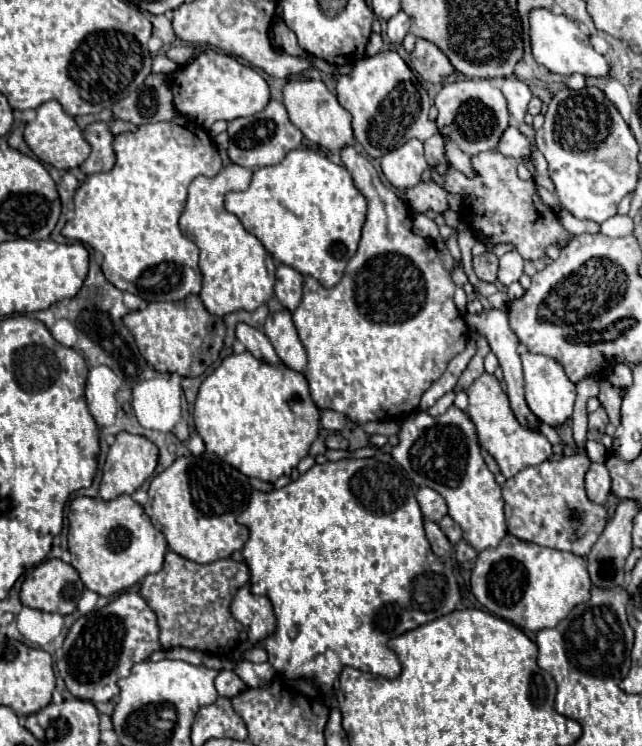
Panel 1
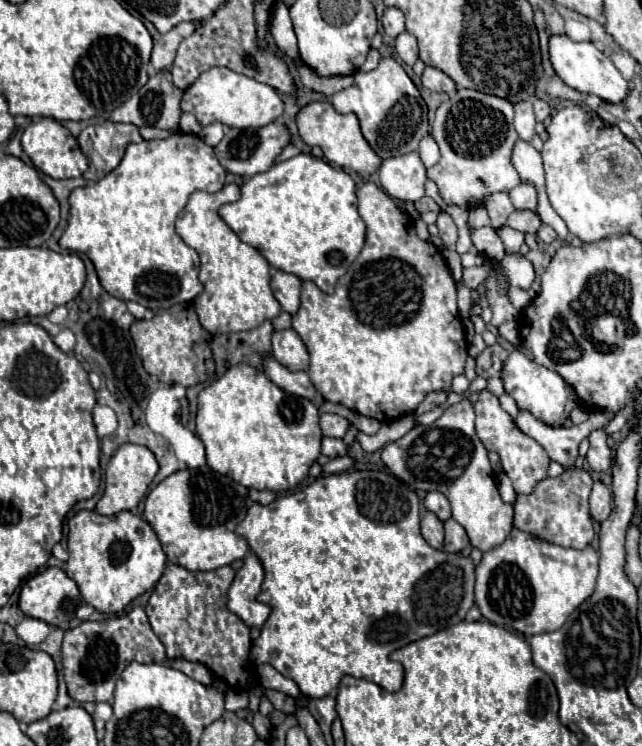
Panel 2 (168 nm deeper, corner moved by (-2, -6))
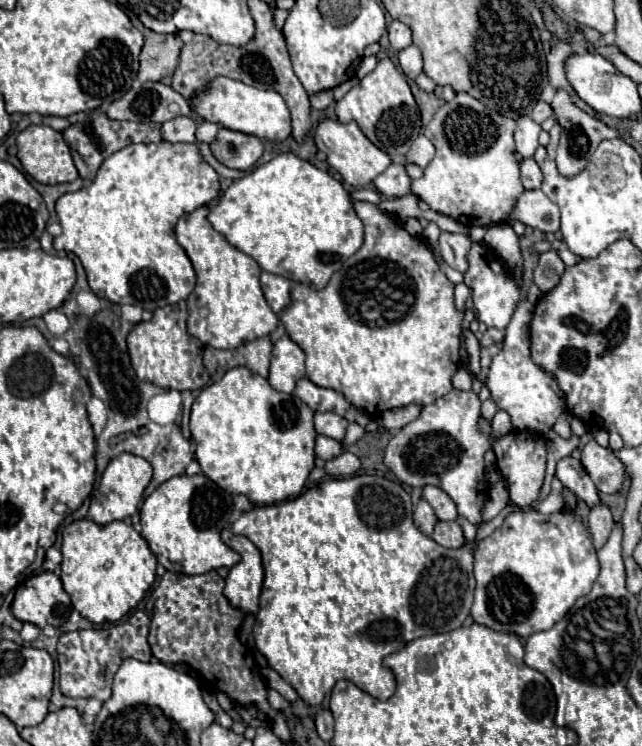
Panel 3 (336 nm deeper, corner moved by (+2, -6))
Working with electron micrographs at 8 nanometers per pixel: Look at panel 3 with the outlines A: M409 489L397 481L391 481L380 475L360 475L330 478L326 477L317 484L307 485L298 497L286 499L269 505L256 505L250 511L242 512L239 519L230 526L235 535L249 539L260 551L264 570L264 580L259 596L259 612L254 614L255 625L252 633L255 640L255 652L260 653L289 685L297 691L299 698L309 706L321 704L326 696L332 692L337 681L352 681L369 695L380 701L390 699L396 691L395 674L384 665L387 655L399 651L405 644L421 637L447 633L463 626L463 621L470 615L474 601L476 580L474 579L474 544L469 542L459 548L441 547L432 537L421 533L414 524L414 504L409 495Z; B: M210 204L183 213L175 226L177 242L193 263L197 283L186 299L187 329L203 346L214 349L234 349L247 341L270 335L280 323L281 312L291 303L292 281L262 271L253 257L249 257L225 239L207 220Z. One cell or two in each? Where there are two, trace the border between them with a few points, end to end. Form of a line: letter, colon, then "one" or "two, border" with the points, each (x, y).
A: one
B: two, border (262, 271), (259, 276), (259, 282), (264, 299), (278, 315)

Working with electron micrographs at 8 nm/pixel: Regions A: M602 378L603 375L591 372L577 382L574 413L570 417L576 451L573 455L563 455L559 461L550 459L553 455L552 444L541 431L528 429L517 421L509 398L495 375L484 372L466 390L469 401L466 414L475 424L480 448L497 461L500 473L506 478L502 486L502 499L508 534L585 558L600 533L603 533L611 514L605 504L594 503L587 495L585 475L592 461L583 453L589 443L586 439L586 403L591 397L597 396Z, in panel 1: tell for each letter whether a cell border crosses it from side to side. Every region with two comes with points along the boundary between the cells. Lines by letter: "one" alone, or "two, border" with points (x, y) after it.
A: two, border (550, 459), (522, 468), (506, 479)

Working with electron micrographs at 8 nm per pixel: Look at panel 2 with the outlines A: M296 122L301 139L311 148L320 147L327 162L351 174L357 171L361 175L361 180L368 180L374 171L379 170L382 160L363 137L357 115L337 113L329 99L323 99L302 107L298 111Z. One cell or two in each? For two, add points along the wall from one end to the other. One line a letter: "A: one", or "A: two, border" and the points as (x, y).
A: one

